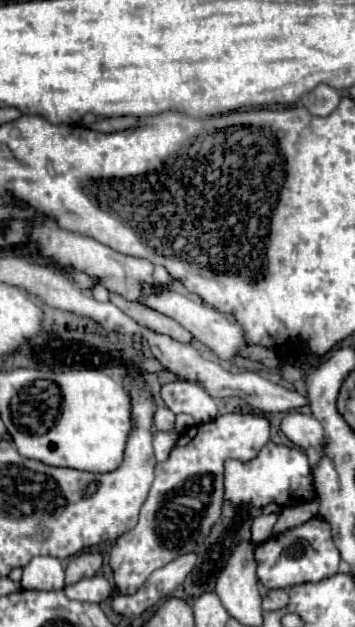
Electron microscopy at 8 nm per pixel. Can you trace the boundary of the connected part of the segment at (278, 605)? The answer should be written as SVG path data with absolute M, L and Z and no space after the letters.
M272 589L268 591L262 607L264 611L278 611L284 609L288 605L288 591L286 589Z

